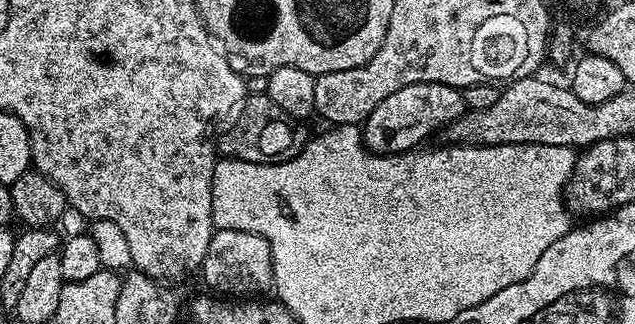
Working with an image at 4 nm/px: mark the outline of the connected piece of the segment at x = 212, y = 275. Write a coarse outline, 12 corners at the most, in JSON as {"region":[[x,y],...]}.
{"region":[[216,229],[199,269],[210,293],[273,288],[267,238]]}

